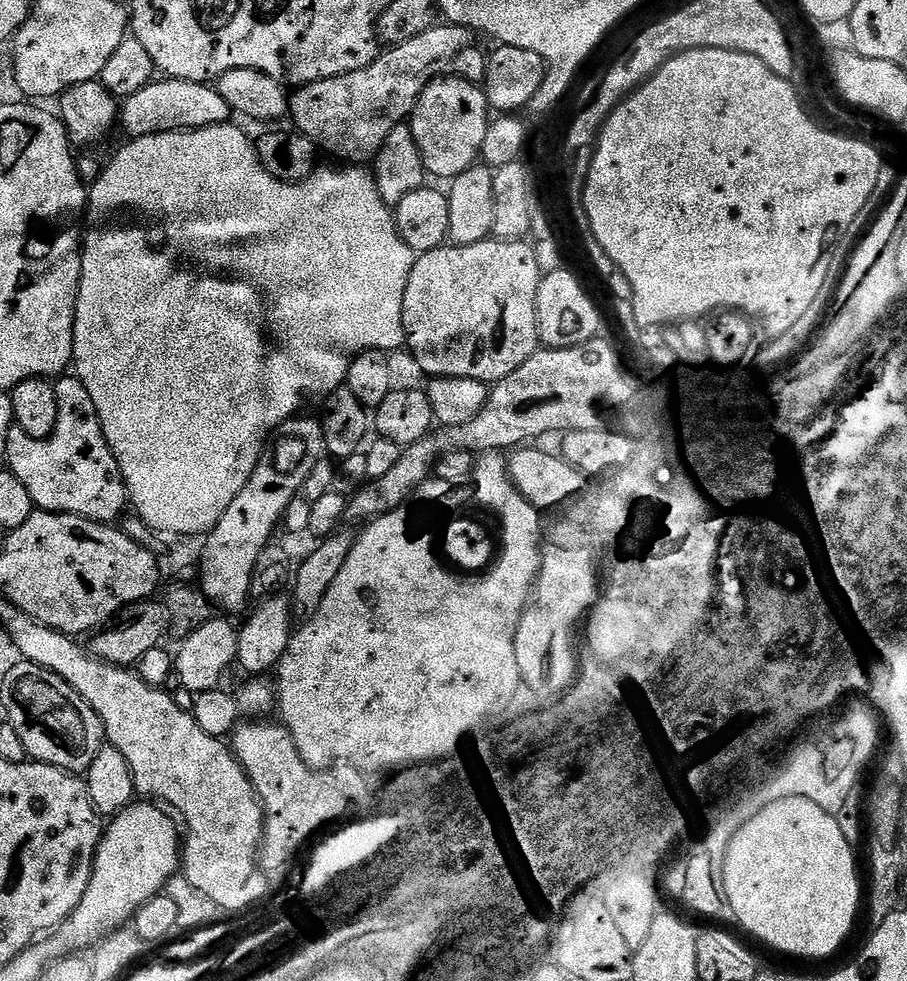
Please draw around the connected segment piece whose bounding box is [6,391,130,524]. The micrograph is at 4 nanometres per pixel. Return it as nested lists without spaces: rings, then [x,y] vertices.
[[[81,391],[78,398],[80,399],[80,408],[76,404],[68,405],[68,402],[61,403],[60,417],[58,426],[54,434],[45,440],[30,438],[26,430],[19,426],[13,426],[10,430],[10,438],[6,446],[8,455],[7,471],[13,472],[30,490],[30,498],[37,509],[46,512],[65,512],[81,516],[87,520],[93,520],[99,524],[112,524],[124,512],[124,507],[129,507],[128,491],[122,478],[122,470],[118,470],[118,462],[102,434],[102,422],[98,418],[98,410],[90,398],[90,394]]]

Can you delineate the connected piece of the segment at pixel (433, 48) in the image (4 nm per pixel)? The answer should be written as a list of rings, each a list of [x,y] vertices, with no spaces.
[[[447,22],[437,23],[436,27],[426,30],[426,34],[418,34],[418,38],[410,38],[410,42],[393,44],[381,51],[370,66],[353,72],[341,72],[315,80],[309,84],[299,85],[290,96],[290,120],[293,120],[295,131],[303,132],[306,138],[316,143],[317,149],[337,156],[337,161],[347,162],[352,166],[364,166],[376,159],[378,150],[382,150],[382,142],[386,142],[390,130],[394,126],[405,123],[416,108],[418,98],[433,80],[445,75],[451,69],[454,58],[464,48],[474,44],[474,33],[471,28],[462,28],[459,24]]]

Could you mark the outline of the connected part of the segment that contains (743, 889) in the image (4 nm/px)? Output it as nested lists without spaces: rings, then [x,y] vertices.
[[[782,798],[773,804],[767,804],[750,822],[739,825],[735,829],[732,841],[727,841],[724,850],[722,867],[724,869],[724,898],[728,901],[731,915],[736,915],[736,920],[752,936],[757,936],[764,944],[769,944],[772,948],[777,948],[780,952],[785,952],[788,956],[805,956],[808,960],[824,960],[827,956],[832,956],[844,944],[844,939],[852,932],[852,927],[856,924],[856,911],[860,908],[860,880],[856,877],[856,856],[854,848],[846,840],[842,829],[839,826],[837,817],[831,812],[822,810],[814,802],[806,798]]]

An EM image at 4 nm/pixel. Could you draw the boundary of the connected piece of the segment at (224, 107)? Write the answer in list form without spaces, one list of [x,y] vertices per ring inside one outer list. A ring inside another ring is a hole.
[[[171,78],[153,79],[151,84],[138,90],[138,94],[127,97],[118,108],[118,124],[121,129],[124,127],[125,137],[128,138],[218,126],[229,123],[233,116],[226,98],[222,98],[222,94],[218,94],[211,83],[199,84]]]

